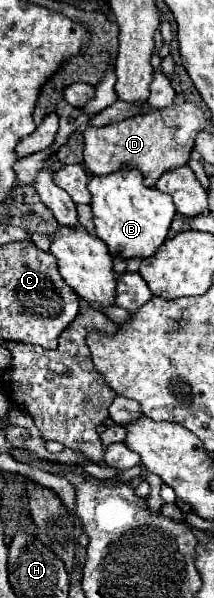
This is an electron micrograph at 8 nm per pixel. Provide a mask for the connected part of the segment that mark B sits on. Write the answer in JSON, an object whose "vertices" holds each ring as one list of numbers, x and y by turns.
{"vertices":[[120,169,108,175,94,175,88,183,92,193,92,213,96,225,96,237,100,237,108,247,110,255,124,259,130,257,150,257,164,243,170,223,176,215,172,197,156,187,148,187,144,177,136,169]]}

